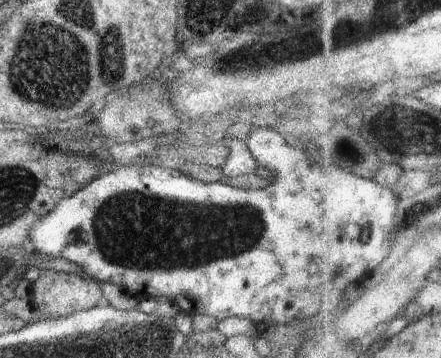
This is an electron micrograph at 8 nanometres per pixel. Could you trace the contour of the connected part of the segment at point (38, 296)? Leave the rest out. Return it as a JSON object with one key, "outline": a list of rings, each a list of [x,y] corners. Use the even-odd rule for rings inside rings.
{"outline":[[[54,269],[42,270],[42,275],[30,284],[29,300],[31,305],[46,318],[63,318],[73,313],[92,309],[104,302],[100,282],[85,273],[66,273]]]}

